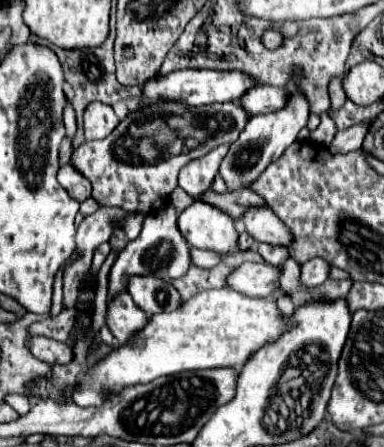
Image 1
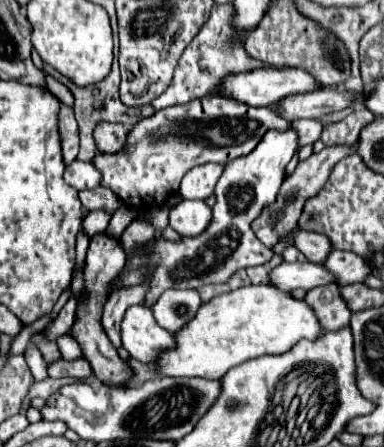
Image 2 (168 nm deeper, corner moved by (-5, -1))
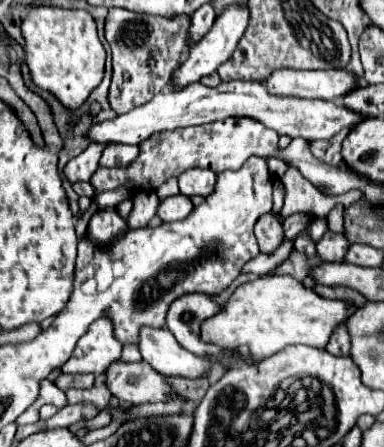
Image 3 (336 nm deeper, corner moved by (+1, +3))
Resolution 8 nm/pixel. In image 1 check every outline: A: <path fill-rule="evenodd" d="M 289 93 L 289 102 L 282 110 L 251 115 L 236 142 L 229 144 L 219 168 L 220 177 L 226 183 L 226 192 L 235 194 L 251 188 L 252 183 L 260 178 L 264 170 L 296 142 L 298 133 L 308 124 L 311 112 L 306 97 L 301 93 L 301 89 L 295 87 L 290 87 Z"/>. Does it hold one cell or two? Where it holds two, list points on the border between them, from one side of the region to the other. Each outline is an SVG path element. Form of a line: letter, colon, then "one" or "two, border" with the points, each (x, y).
A: one

